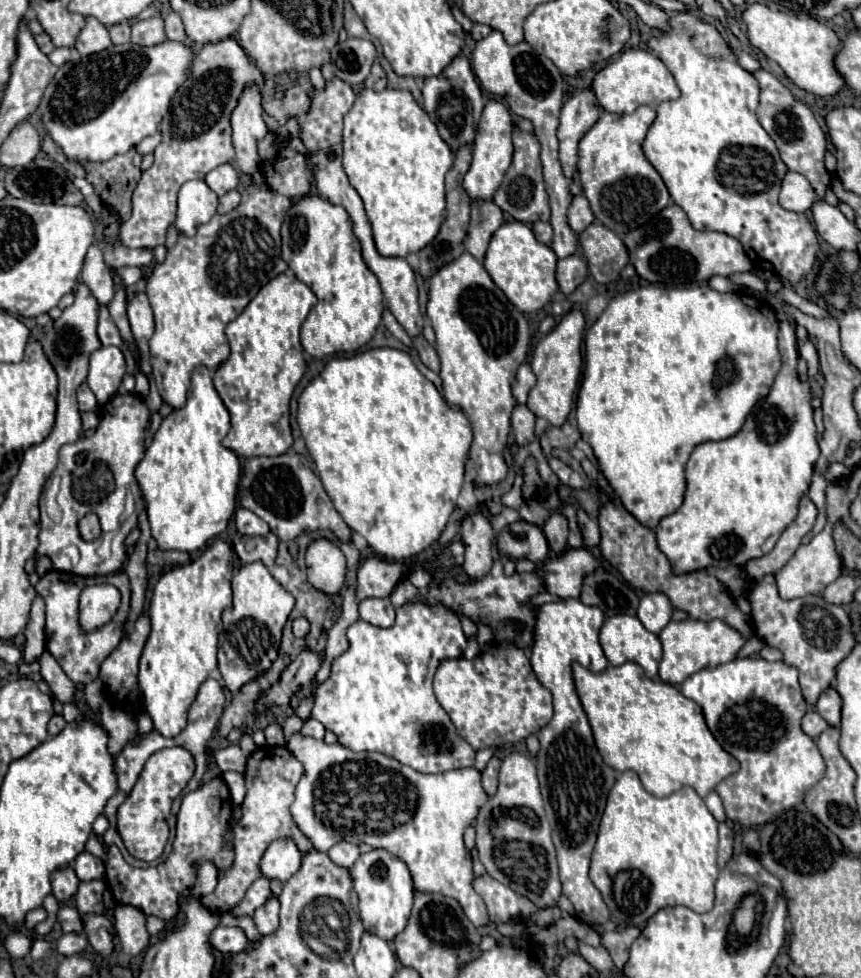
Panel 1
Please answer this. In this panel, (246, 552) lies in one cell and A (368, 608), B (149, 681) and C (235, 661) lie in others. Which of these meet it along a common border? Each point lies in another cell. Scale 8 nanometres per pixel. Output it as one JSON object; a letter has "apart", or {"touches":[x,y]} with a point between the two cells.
{"A":"apart","B":{"touches":[233,550]},"C":{"touches":[256,561]}}

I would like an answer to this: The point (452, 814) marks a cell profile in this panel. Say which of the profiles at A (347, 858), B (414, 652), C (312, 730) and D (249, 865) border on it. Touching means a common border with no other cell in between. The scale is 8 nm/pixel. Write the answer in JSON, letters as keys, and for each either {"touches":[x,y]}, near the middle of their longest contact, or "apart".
{"A":{"touches":[340,841]},"B":{"touches":[400,761]},"C":{"touches":[310,736]},"D":{"touches":[294,797]}}

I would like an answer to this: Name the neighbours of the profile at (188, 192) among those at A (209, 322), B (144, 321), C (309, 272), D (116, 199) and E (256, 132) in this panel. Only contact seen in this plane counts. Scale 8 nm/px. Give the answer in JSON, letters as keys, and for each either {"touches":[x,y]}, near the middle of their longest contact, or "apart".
{"A":{"touches":[197,228]},"B":"apart","C":"apart","D":"apart","E":"apart"}

